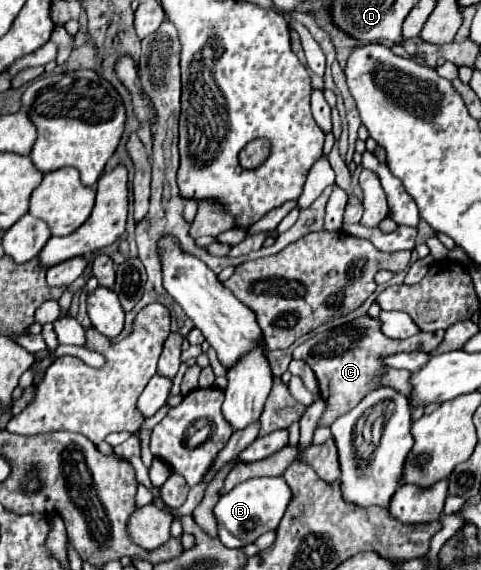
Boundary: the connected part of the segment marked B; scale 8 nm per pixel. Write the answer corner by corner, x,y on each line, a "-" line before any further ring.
282,476
276,478
252,478
238,486
234,486
228,494
224,494
216,508
216,520
218,520
218,538
228,548
242,548
246,544
252,544
260,534
268,530
276,530
288,504
292,500
290,486

